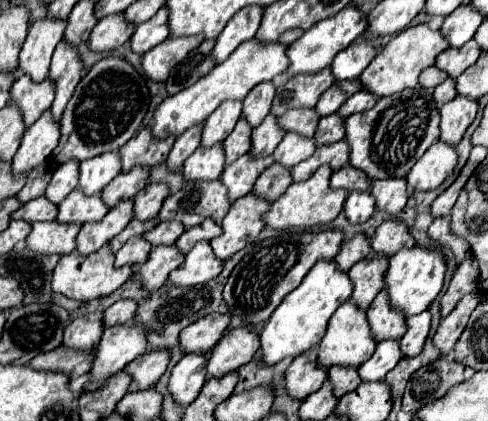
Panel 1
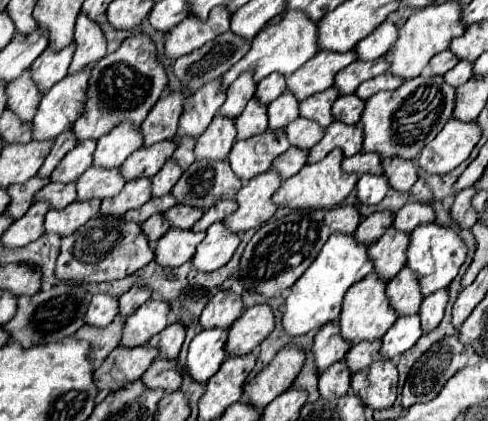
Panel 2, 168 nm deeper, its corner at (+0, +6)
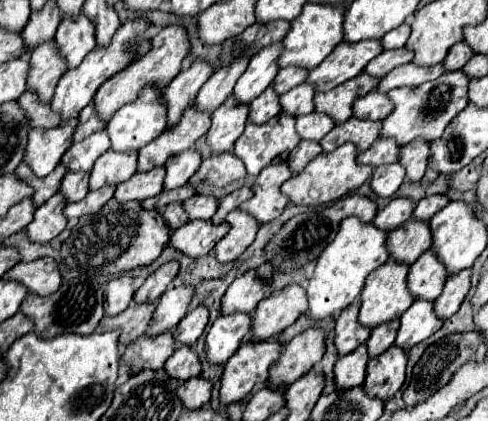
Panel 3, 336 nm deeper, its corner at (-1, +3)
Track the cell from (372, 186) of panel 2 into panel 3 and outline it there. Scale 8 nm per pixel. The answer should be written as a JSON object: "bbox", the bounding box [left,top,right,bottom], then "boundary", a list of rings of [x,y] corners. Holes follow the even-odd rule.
{"bbox":[371,163,405,197],"boundary":[[[401,163],[381,165],[373,171],[371,189],[381,197],[391,197],[399,189],[403,179],[405,179],[405,169]]]}

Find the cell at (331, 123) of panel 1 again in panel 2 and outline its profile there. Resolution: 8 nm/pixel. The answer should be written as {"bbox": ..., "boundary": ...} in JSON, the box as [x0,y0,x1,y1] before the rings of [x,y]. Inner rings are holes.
{"bbox":[332,94,364,124],"boundary":[[[356,94],[340,96],[332,106],[332,116],[338,122],[344,124],[356,124],[360,120],[360,114],[364,110],[364,100],[360,100]]]}

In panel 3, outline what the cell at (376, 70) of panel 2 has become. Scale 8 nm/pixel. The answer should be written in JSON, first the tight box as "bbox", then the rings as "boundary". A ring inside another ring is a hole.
{"bbox":[365,47,413,77],"boundary":[[[407,47],[389,49],[389,51],[383,51],[381,55],[377,55],[373,61],[369,61],[369,65],[365,67],[365,73],[373,75],[373,77],[385,77],[385,73],[393,71],[397,65],[409,63],[411,59],[413,59],[413,51]]]}

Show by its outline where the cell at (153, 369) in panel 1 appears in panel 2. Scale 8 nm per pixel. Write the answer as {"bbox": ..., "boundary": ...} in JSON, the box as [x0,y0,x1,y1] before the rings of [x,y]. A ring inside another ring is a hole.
{"bbox":[148,324,184,360],"boundary":[[[170,324],[166,326],[162,332],[158,332],[150,342],[148,346],[156,346],[160,350],[158,358],[168,358],[168,360],[174,360],[180,352],[180,346],[184,342],[184,328],[180,324]]]}

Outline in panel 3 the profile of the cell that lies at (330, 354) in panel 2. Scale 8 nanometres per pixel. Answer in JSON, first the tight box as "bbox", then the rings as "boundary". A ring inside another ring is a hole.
{"bbox":[335,299,371,355],"boundary":[[[361,299],[353,301],[349,309],[345,309],[335,325],[335,347],[339,355],[347,355],[355,351],[361,343],[365,343],[371,335],[371,329],[365,329],[365,325],[359,325],[357,313],[361,307]]]}

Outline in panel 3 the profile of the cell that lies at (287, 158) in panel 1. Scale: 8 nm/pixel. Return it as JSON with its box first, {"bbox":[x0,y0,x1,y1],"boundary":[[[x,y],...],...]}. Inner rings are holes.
{"bbox":[297,113,335,141],"boundary":[[[309,113],[297,117],[297,133],[301,139],[309,141],[321,141],[331,129],[335,127],[335,121],[327,113]]]}

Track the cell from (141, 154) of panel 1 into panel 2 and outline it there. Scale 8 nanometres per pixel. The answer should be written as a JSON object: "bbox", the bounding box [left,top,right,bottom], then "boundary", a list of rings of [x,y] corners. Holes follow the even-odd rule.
{"bbox":[140,92,184,148],"boundary":[[[170,92],[156,102],[156,106],[150,110],[148,118],[140,126],[144,148],[162,140],[172,140],[176,136],[178,118],[182,114],[182,100],[184,96],[180,92]]]}

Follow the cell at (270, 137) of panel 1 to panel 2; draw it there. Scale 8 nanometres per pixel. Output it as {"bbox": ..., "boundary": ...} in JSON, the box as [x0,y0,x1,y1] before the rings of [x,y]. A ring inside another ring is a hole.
{"bbox":[268,92,298,130],"boundary":[[[284,92],[274,102],[268,104],[268,128],[270,130],[284,130],[296,118],[298,118],[298,100],[290,92]]]}

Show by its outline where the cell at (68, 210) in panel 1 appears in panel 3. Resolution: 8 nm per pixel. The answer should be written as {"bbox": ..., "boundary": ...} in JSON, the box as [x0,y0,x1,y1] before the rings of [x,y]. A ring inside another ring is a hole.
{"bbox":[91,149,137,189],"boundary":[[[113,149],[105,151],[91,171],[91,189],[99,189],[103,185],[119,185],[127,181],[137,171],[137,153],[117,153]]]}

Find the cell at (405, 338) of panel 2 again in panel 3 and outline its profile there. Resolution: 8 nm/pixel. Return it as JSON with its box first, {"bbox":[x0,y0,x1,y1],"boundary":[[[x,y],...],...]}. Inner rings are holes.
{"bbox":[397,299,443,349],"boundary":[[[417,299],[403,315],[401,315],[401,327],[397,333],[397,347],[411,349],[413,345],[425,341],[435,331],[439,331],[443,325],[443,319],[435,313],[433,301],[421,301]]]}

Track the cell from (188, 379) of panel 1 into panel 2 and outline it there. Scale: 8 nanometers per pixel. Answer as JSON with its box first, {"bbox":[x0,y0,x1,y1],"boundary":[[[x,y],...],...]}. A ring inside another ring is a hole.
{"bbox":[186,328,228,384],"boundary":[[[220,328],[202,330],[200,334],[194,336],[186,356],[186,370],[194,382],[206,384],[208,378],[216,374],[216,370],[226,358],[224,356],[226,336],[228,330],[220,330]]]}

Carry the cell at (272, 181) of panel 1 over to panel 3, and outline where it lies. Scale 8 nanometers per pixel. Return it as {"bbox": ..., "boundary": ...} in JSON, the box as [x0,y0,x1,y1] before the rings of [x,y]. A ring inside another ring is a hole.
{"bbox":[287,141,323,175],"boundary":[[[301,141],[301,143],[291,151],[287,163],[289,163],[291,171],[297,175],[297,173],[299,173],[313,157],[317,157],[321,151],[323,151],[321,145],[315,143],[315,141]]]}

